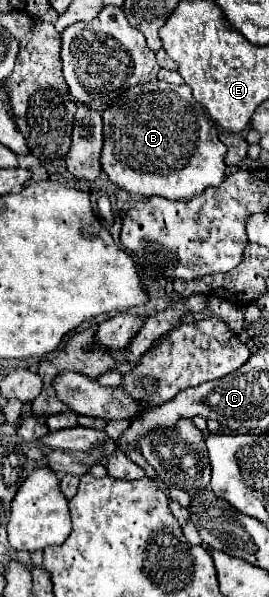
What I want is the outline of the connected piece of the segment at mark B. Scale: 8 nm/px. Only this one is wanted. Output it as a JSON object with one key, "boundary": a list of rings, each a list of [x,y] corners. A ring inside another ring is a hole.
{"boundary":[[[154,81],[148,85],[132,87],[130,91],[110,105],[104,113],[104,149],[102,149],[102,169],[118,187],[144,195],[144,197],[166,197],[174,201],[184,201],[192,195],[202,193],[212,185],[220,185],[226,177],[226,147],[218,139],[216,123],[206,115],[204,107],[194,99],[188,85],[168,85],[164,81]]]}

